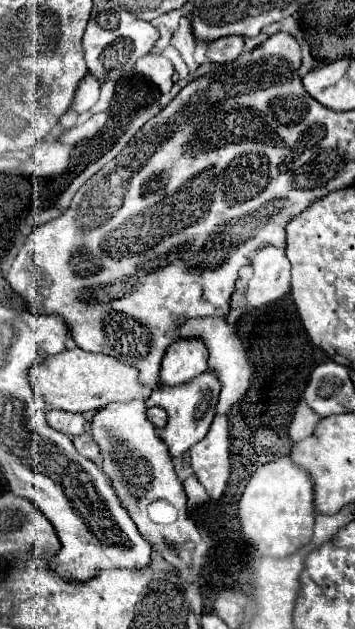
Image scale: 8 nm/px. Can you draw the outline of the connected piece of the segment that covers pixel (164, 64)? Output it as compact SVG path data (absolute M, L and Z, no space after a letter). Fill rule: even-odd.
M146 54L142 56L138 62L136 62L136 72L150 78L162 94L168 94L170 88L172 88L172 74L174 74L174 68L170 64L170 60L158 56L158 54Z

